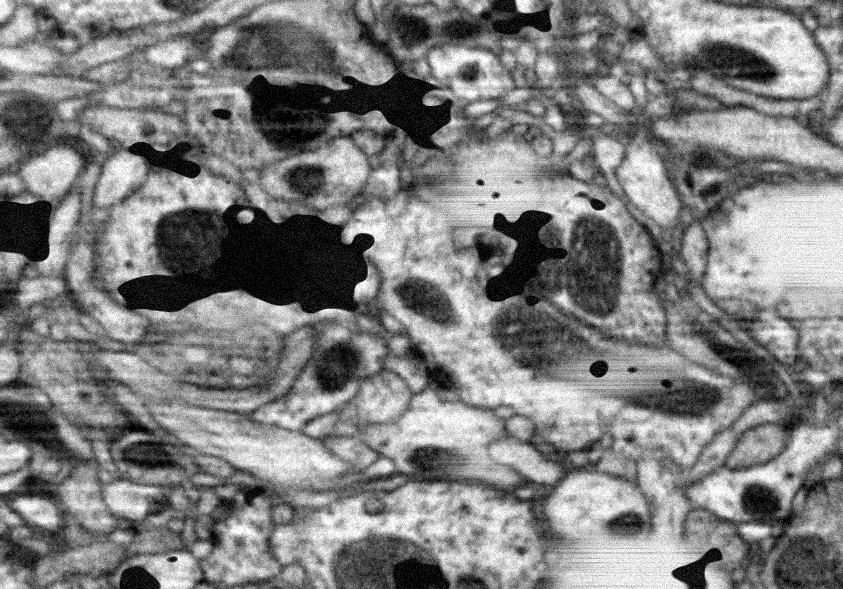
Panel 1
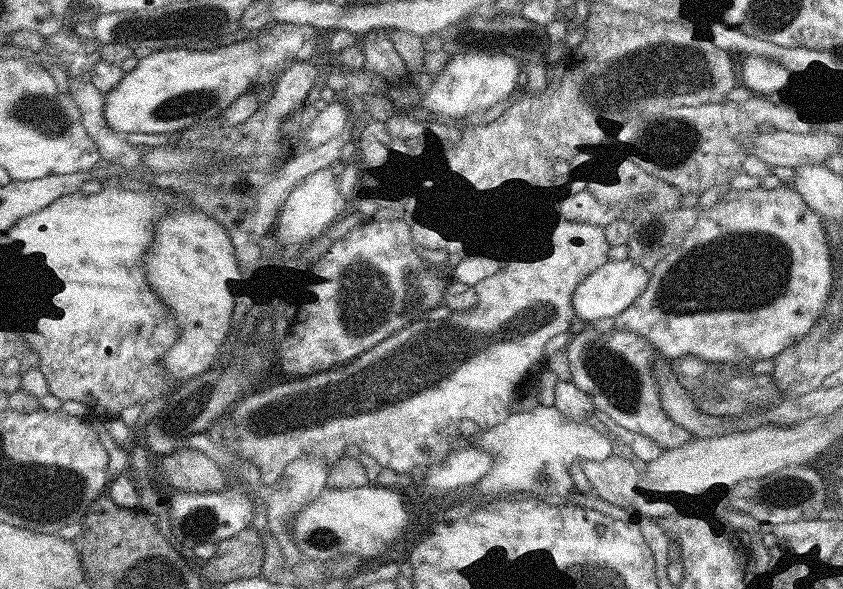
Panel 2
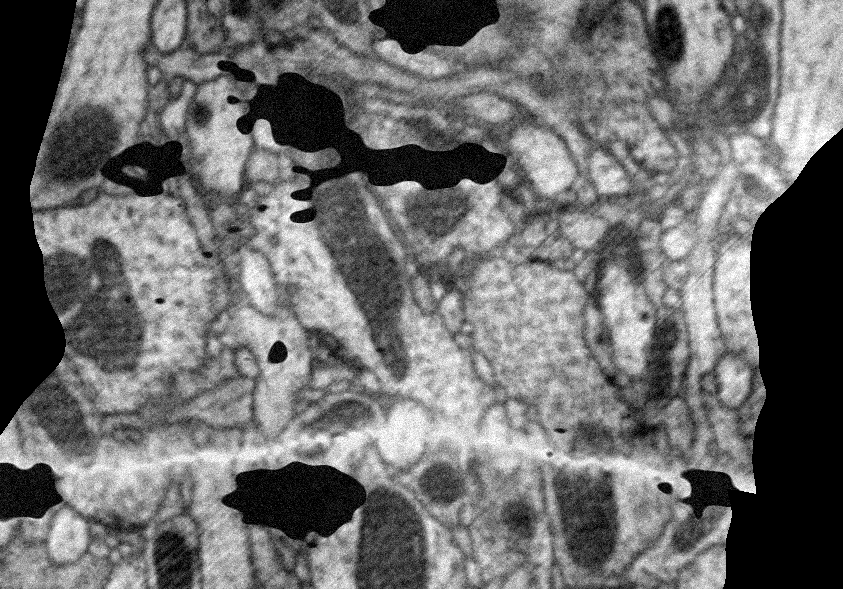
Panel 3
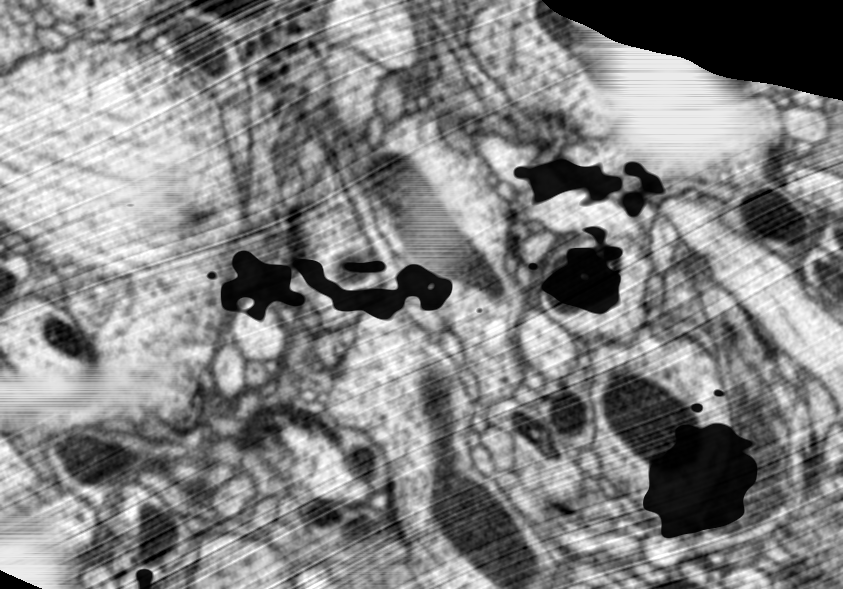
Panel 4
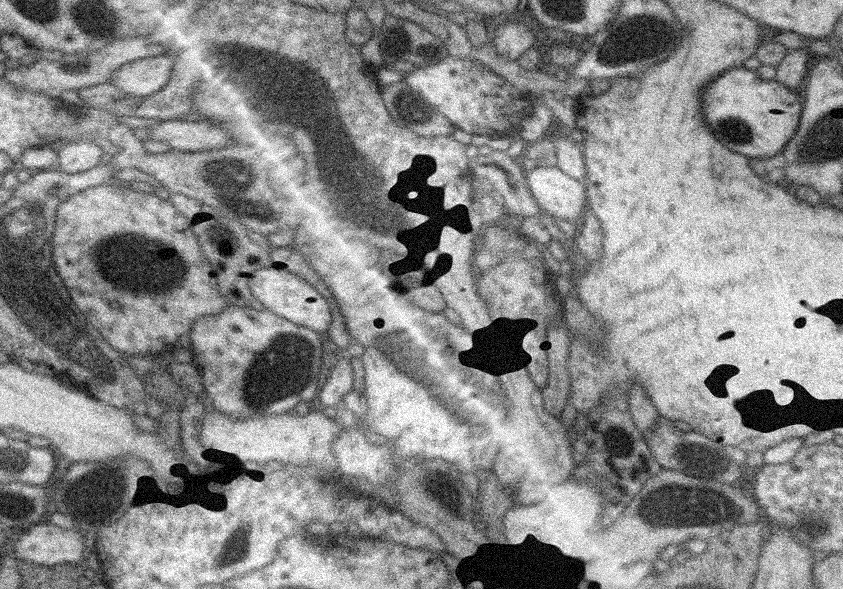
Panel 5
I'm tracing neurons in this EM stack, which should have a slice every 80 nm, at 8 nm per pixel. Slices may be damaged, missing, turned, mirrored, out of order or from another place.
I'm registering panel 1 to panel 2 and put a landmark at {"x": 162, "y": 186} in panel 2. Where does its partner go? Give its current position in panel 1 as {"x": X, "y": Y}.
{"x": 773, "y": 167}

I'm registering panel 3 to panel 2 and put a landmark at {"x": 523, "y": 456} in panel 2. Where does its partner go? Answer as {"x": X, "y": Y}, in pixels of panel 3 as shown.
{"x": 262, "y": 320}

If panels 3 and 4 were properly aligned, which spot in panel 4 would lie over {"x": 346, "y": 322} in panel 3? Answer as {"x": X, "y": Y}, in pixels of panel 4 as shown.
{"x": 485, "y": 235}

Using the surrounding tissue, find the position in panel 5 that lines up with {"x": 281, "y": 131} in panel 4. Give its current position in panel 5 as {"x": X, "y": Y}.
{"x": 596, "y": 401}

